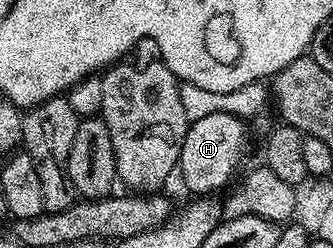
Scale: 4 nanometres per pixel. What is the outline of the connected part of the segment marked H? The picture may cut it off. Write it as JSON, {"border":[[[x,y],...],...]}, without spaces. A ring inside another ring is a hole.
{"border":[[[212,112],[212,116],[200,116],[187,125],[176,170],[179,175],[182,173],[182,182],[191,190],[191,195],[214,196],[219,193],[217,190],[231,185],[230,177],[239,173],[238,165],[242,162],[246,125],[243,119],[228,112]]]}

